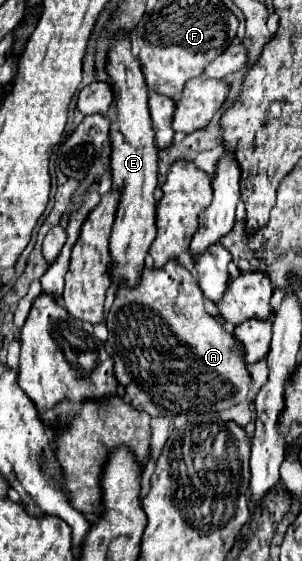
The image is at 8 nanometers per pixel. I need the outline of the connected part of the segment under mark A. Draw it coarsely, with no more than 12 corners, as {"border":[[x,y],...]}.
{"border":[[230,252],[120,286],[106,314],[136,410],[216,414],[248,396],[244,346],[204,310]]}

